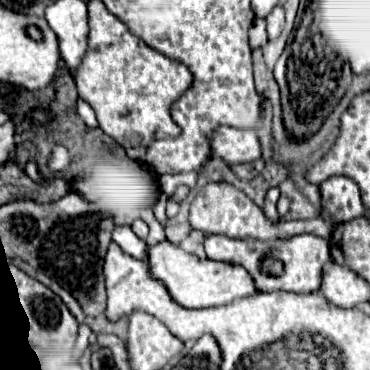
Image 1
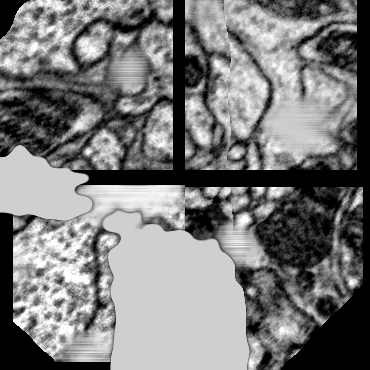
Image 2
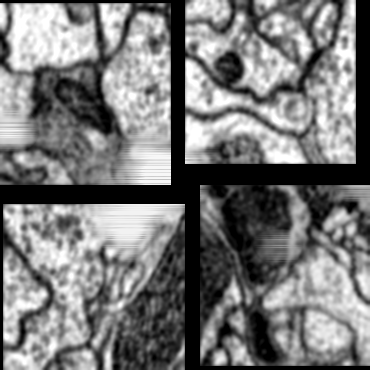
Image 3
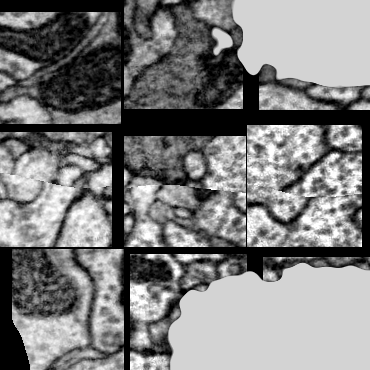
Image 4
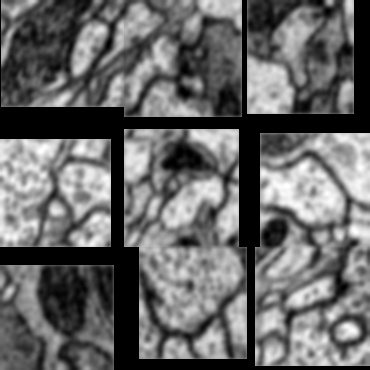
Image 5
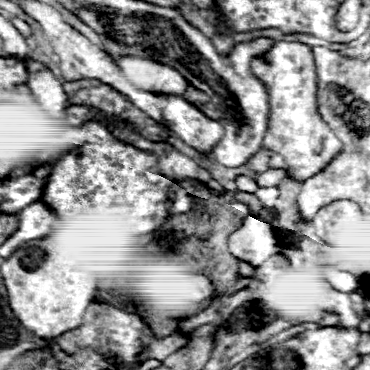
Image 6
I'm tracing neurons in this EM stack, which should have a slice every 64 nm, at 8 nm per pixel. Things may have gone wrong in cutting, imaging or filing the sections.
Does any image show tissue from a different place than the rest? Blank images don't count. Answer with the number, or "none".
none

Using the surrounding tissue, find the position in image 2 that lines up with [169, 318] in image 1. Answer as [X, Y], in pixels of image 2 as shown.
[293, 100]

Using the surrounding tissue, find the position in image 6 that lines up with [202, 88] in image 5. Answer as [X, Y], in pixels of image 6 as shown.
[168, 217]

